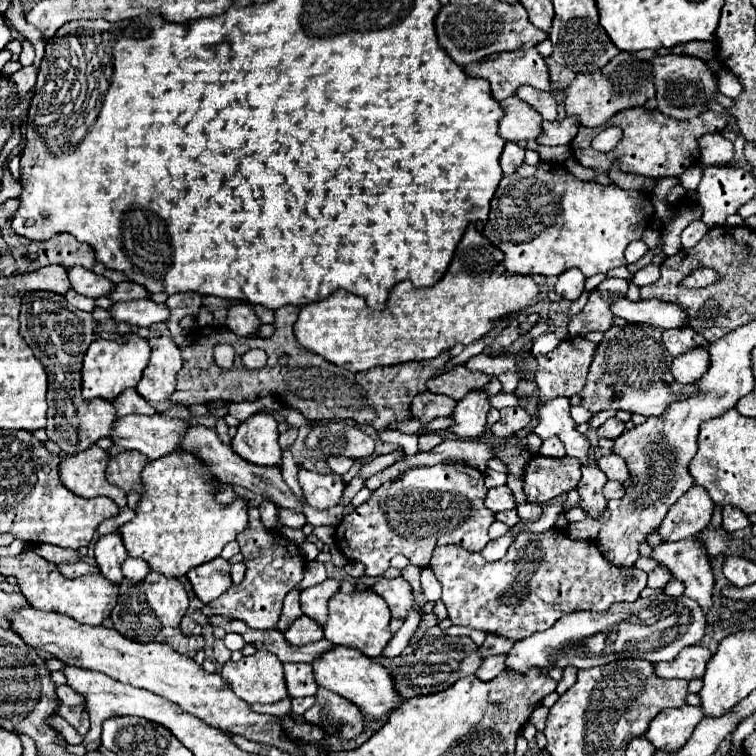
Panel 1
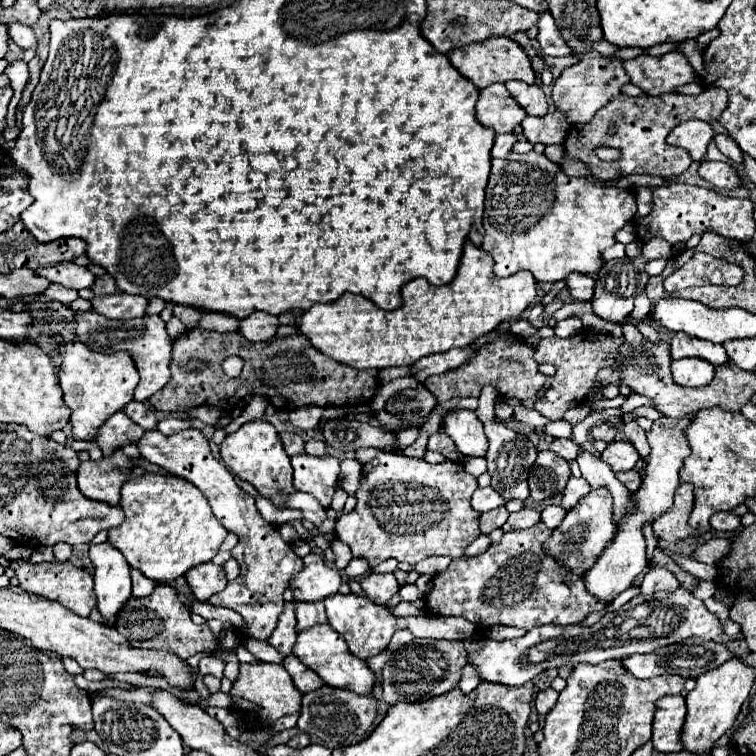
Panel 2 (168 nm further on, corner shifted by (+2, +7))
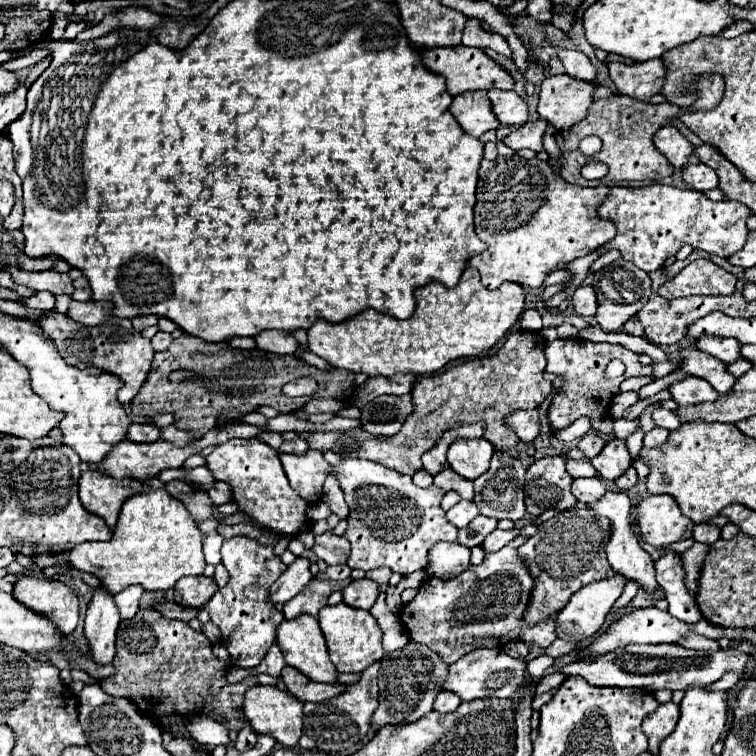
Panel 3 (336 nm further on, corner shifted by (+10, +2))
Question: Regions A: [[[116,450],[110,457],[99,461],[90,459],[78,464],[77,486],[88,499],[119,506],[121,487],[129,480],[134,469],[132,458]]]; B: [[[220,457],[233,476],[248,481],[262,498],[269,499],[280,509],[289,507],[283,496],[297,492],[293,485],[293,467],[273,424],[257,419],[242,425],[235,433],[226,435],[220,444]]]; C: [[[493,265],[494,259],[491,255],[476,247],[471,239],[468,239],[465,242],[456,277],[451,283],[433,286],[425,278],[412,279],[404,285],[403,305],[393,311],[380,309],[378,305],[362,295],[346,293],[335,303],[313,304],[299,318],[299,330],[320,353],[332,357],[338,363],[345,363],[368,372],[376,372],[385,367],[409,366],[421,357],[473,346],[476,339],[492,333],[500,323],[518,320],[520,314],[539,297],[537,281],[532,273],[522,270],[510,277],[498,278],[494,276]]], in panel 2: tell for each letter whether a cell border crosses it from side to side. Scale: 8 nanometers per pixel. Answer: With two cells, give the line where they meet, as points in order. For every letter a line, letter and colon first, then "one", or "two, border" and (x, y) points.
A: one
B: one
C: one

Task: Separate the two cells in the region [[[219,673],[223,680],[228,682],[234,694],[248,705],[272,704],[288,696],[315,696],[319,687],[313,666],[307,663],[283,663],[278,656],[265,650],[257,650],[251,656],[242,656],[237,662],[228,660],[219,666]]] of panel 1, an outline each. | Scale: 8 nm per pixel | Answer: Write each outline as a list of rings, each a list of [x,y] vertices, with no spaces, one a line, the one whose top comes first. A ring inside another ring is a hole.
[[[257,650],[251,656],[242,656],[237,662],[228,660],[224,665],[219,666],[219,673],[223,680],[228,682],[234,694],[248,705],[272,704],[289,696],[285,684],[283,662],[269,651]]]
[[[283,663],[285,684],[292,698],[315,696],[318,683],[313,666],[307,663]]]

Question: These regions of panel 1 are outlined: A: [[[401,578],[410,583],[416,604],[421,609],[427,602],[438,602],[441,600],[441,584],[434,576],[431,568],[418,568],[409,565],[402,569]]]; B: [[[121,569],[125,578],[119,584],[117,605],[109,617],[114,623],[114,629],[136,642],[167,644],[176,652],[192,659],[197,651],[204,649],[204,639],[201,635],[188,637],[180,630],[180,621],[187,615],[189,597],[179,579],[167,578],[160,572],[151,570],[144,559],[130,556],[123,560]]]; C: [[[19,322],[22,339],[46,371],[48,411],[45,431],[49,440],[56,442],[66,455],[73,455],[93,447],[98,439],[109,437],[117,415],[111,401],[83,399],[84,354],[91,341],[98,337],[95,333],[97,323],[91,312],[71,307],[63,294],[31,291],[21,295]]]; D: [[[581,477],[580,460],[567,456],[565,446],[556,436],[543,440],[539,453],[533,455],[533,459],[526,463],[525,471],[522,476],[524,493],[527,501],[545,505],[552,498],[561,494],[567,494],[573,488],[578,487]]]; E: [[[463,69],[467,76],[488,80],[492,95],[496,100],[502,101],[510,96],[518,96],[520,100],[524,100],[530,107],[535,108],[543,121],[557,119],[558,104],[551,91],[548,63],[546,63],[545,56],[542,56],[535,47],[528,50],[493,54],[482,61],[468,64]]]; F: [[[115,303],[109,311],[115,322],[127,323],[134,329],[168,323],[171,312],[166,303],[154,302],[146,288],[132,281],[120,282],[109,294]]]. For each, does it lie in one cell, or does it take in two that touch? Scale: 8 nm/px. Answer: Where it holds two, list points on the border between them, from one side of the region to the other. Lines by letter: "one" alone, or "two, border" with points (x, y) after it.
A: two, border (421, 569), (420, 585), (425, 597), (429, 601)
B: two, border (150, 568), (144, 578), (136, 582), (125, 578)
C: one
D: two, border (538, 453), (554, 458), (566, 455)
E: two, border (550, 91), (524, 84), (515, 92), (515, 95)
F: two, border (148, 297), (117, 301), (115, 303)

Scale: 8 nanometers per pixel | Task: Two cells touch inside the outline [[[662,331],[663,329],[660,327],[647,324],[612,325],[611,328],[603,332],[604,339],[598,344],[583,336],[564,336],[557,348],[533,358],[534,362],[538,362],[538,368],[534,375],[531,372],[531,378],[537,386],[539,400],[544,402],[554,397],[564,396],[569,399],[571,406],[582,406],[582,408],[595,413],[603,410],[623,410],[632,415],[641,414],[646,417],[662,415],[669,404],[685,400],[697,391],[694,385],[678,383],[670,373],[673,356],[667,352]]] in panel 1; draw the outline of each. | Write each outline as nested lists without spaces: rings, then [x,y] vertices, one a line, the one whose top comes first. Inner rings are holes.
[[[638,323],[612,325],[605,330],[604,339],[596,345],[585,386],[571,396],[570,405],[582,406],[595,413],[623,410],[650,417],[662,415],[669,404],[695,394],[694,385],[678,383],[670,373],[673,356],[667,352],[662,331],[660,327]]]
[[[566,335],[557,348],[533,358],[534,362],[538,362],[538,368],[536,368],[534,375],[531,372],[531,378],[537,386],[539,400],[544,402],[558,396],[570,399],[571,396],[581,392],[586,383],[596,345],[583,336],[569,337]]]

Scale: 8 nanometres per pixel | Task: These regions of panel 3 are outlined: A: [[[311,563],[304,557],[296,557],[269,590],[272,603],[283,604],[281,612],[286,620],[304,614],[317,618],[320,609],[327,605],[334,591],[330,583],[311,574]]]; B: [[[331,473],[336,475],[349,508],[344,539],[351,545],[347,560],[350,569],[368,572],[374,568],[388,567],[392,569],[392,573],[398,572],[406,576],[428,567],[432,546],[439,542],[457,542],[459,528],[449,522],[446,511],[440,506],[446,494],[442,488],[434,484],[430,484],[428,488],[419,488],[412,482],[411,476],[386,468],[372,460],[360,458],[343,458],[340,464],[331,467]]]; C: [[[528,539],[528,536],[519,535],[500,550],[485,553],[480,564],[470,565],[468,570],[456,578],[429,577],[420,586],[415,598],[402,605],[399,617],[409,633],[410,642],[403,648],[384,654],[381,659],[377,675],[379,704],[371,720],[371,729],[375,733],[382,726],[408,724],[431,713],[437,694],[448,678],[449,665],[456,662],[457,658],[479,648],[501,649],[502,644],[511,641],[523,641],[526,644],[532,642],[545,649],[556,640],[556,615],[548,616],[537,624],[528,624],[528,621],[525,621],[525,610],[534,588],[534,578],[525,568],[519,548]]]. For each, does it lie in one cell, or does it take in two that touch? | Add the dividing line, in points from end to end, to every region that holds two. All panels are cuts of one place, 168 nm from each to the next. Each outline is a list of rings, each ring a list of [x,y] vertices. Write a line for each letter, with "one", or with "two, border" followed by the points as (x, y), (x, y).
A: two, border (314, 576), (304, 589), (283, 604)
B: one
C: two, border (410, 641), (424, 643), (433, 649), (448, 665)

